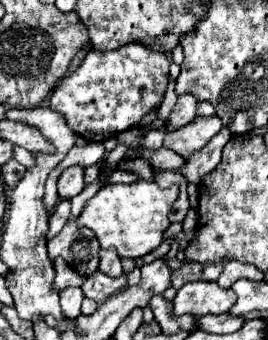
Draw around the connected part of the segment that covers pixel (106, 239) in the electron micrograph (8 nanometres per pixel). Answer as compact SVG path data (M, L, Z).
M154 181L110 183L84 205L80 213L80 227L92 229L100 245L104 249L116 247L120 257L144 257L164 241L164 233L170 227L168 213L176 197L176 187L160 189Z

